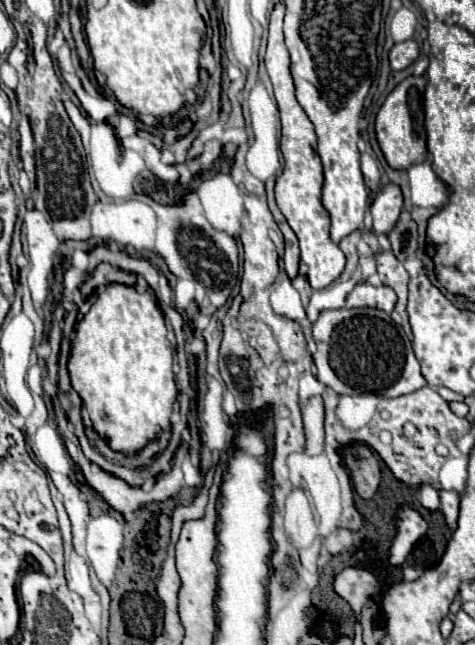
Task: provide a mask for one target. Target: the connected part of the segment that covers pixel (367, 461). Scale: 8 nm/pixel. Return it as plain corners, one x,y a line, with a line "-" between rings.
353,445
345,449
345,467
351,471
355,491
377,491
381,483
379,463
373,457
371,449
365,445

